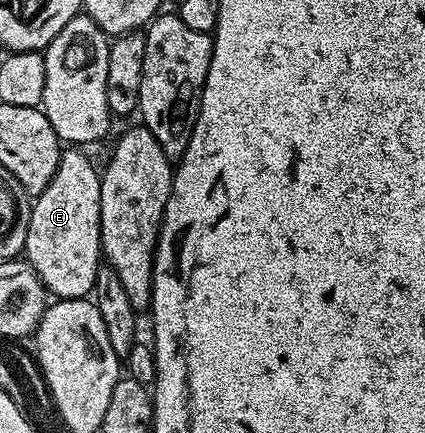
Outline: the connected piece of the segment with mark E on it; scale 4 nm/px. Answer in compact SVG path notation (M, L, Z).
M68 149L60 156L60 164L46 189L35 196L30 213L30 229L26 229L23 258L36 270L44 290L56 299L83 299L93 294L96 274L102 266L100 250L100 181L101 172L80 149Z

